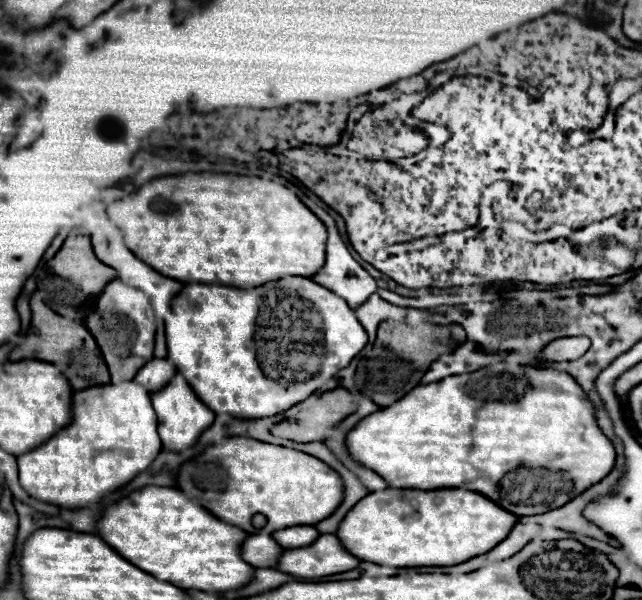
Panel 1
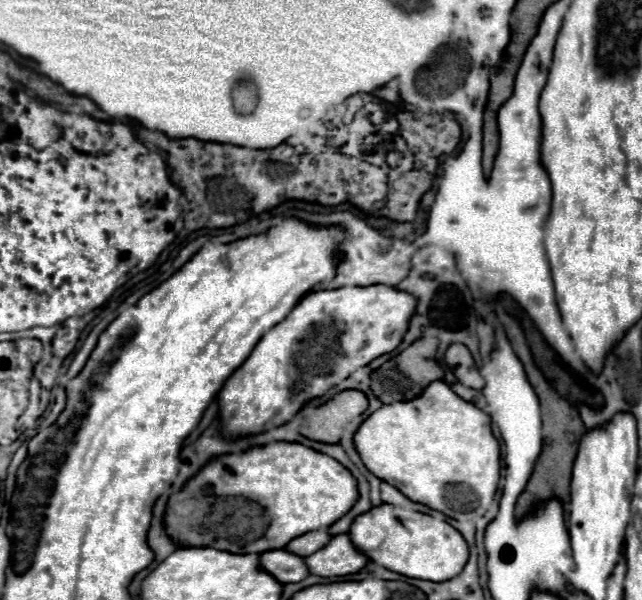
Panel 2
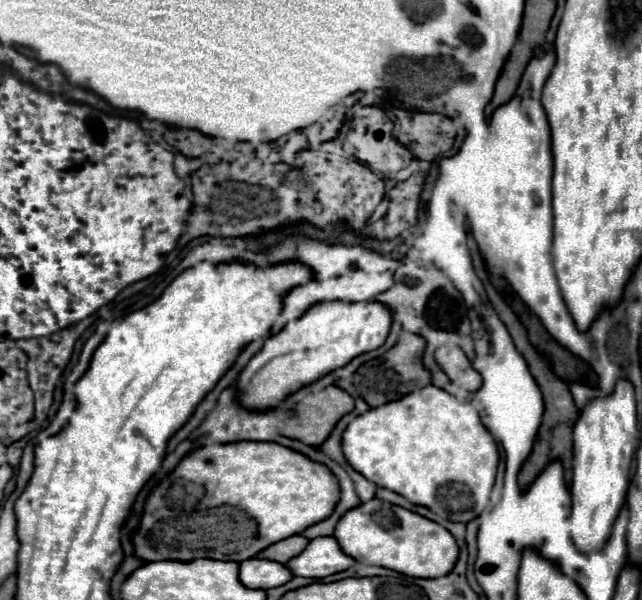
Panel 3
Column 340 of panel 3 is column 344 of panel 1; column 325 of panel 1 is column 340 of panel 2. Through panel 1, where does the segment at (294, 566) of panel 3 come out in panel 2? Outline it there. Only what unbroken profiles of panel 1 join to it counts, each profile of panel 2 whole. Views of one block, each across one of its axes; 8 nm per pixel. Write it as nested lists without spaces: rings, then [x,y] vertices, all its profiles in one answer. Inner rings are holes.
[[[348,534],[334,536],[324,550],[306,556],[310,574],[316,576],[346,576],[356,574],[368,564],[368,556],[358,552]]]

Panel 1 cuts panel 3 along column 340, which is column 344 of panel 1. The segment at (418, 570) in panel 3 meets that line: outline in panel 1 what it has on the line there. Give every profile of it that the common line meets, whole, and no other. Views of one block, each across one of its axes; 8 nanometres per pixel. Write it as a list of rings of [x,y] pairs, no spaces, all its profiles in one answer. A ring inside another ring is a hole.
[[[388,488],[382,492],[372,492],[364,496],[340,522],[336,536],[340,544],[356,556],[362,562],[374,562],[382,566],[394,566],[394,568],[412,568],[412,566],[452,566],[456,562],[466,562],[468,558],[474,558],[476,554],[484,554],[486,550],[492,550],[504,540],[504,536],[512,530],[512,526],[518,522],[516,516],[508,514],[506,510],[496,508],[494,502],[484,498],[478,492],[472,490],[398,490]]]

